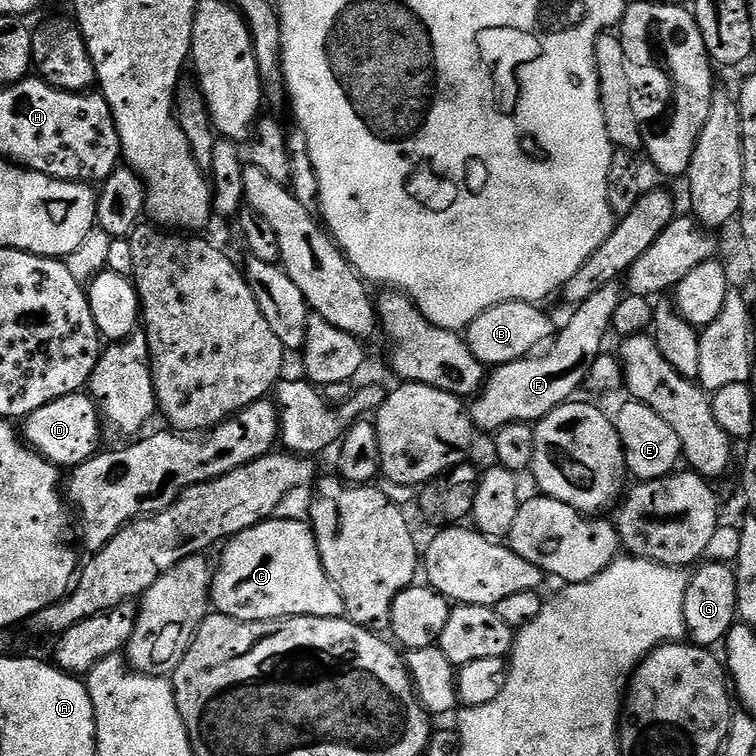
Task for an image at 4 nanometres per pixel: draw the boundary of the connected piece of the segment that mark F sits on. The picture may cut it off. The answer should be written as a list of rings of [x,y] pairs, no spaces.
[[[609,286],[598,290],[598,294],[594,294],[584,304],[579,305],[573,311],[576,313],[569,318],[568,325],[561,332],[559,329],[555,333],[554,343],[547,349],[549,352],[545,356],[533,354],[525,359],[515,360],[509,364],[501,364],[491,369],[482,391],[470,404],[472,422],[481,433],[489,432],[489,434],[495,434],[511,424],[535,425],[543,416],[550,414],[550,410],[569,403],[575,397],[572,395],[580,387],[582,389],[585,387],[594,362],[602,354],[603,348],[600,347],[604,344],[604,335],[609,335],[612,319],[614,318],[614,310],[618,310],[618,302],[622,299],[622,292],[619,292],[618,289],[619,287]]]

